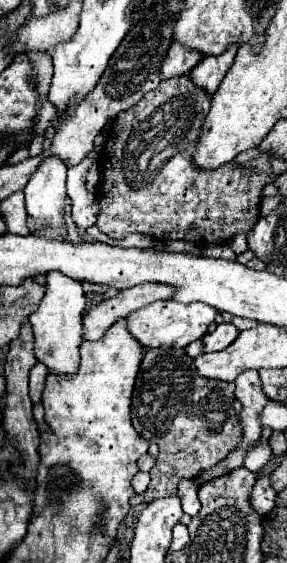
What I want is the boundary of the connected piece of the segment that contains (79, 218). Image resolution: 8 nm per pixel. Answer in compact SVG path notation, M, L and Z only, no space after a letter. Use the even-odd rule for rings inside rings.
M93 149L79 165L71 167L69 175L67 175L67 195L73 201L71 217L73 217L75 225L81 229L95 225L99 212L97 196L90 193L85 185L85 175L95 159L97 159L97 151Z

